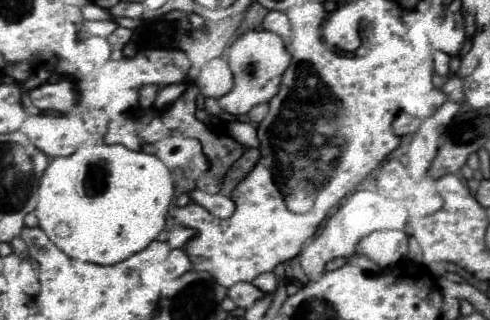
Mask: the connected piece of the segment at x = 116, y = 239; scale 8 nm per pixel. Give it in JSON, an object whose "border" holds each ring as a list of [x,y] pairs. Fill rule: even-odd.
{"border":[[[92,144],[92,146],[80,146],[74,154],[66,158],[54,158],[50,162],[50,166],[46,168],[38,184],[36,216],[40,220],[40,228],[64,254],[82,262],[110,266],[144,250],[152,240],[158,238],[158,234],[166,226],[166,214],[172,202],[172,196],[174,196],[174,184],[172,184],[170,170],[154,154],[134,152],[122,144],[112,144],[112,146]],[[92,164],[102,164],[106,170],[104,188],[96,194],[90,194],[86,190],[86,176]]]}

